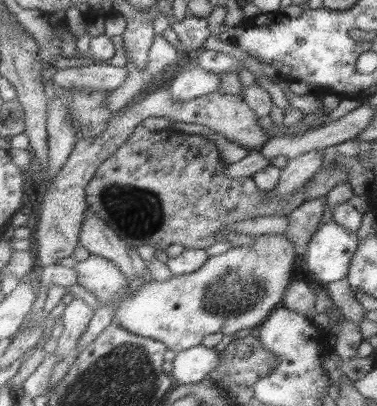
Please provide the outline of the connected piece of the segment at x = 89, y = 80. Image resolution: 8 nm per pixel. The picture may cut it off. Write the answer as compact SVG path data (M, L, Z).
M94 64L55 70L51 75L54 88L91 88L109 92L123 82L126 68Z

